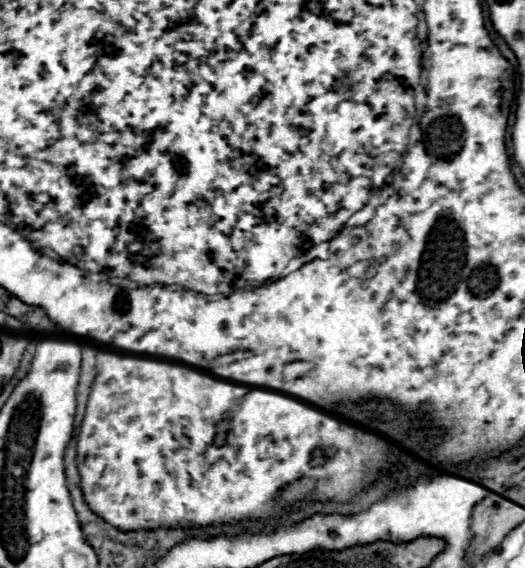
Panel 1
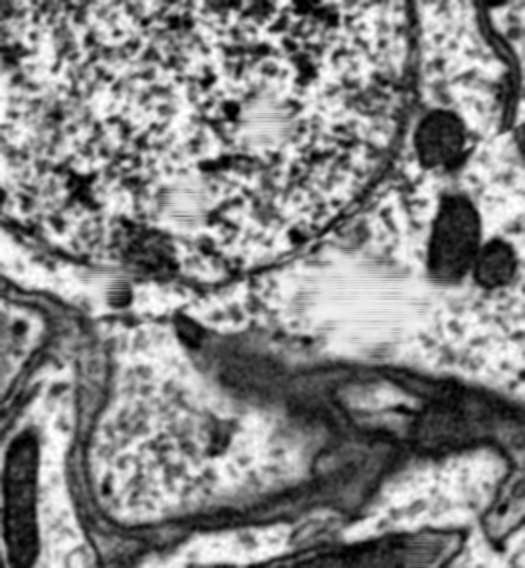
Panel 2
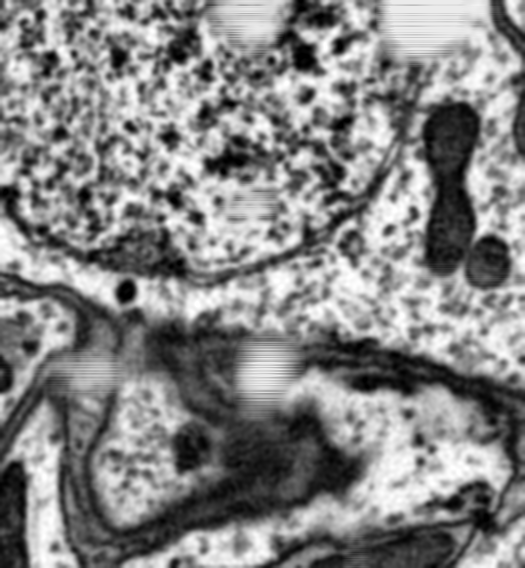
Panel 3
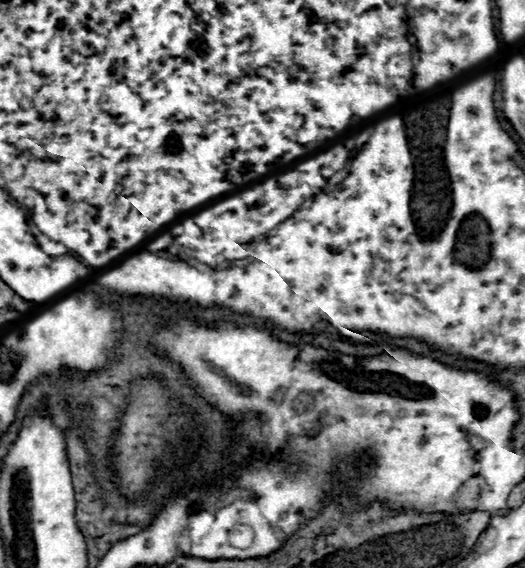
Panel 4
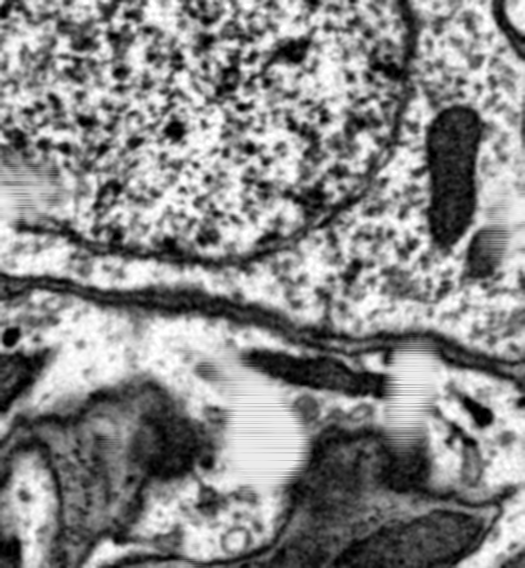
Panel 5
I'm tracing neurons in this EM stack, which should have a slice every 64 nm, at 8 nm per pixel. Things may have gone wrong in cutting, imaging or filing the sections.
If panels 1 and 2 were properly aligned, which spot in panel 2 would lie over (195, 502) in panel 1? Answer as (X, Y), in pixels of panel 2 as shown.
(200, 508)

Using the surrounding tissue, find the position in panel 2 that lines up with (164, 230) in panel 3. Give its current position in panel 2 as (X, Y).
(157, 233)

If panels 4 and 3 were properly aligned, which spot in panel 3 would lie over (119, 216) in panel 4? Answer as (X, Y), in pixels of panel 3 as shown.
(104, 199)

